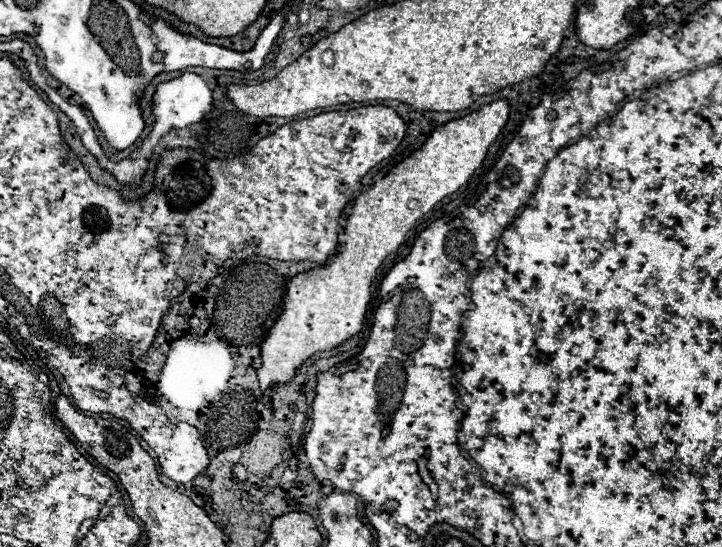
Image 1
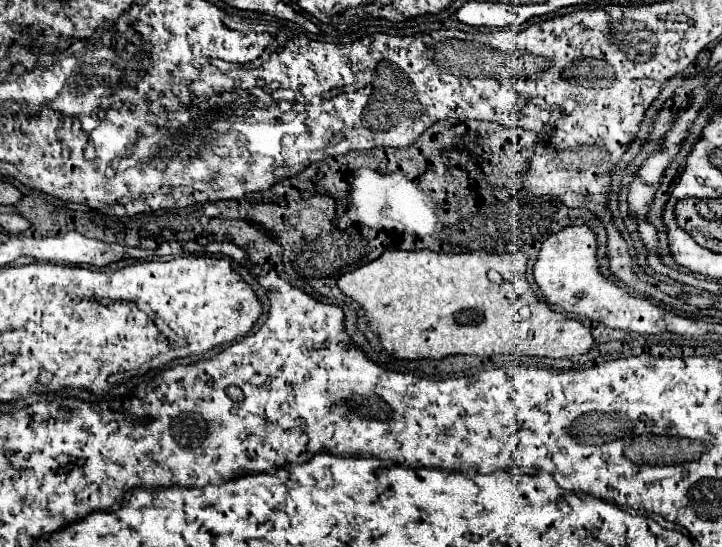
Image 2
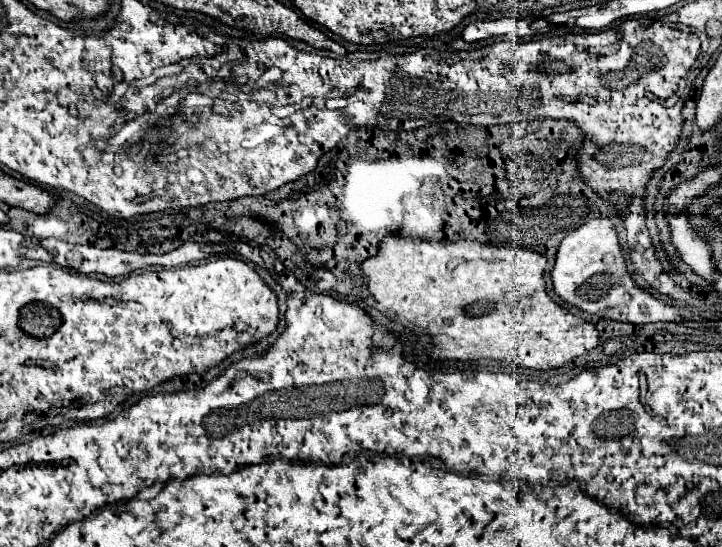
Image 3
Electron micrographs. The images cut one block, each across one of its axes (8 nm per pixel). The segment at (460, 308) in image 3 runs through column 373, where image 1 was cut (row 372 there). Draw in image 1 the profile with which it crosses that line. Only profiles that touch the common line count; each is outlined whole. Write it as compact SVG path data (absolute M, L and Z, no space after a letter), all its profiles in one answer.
M498 100L498 102L482 106L478 112L474 112L470 116L464 116L464 118L458 118L458 120L452 120L452 122L438 126L418 152L414 152L410 158L402 160L396 168L392 168L388 172L388 176L374 182L370 186L370 190L362 192L356 198L356 202L350 210L350 216L342 218L342 222L340 222L340 226L342 226L340 246L332 254L332 258L326 260L324 264L320 264L318 268L312 268L308 272L294 276L288 284L284 310L278 316L276 324L272 326L268 338L262 344L262 366L258 368L258 380L260 380L260 386L266 394L266 398L272 392L270 384L292 380L296 374L296 368L306 358L310 358L322 350L332 350L338 344L342 344L344 340L348 340L350 336L360 332L362 320L366 314L366 304L370 302L372 278L374 278L378 266L394 248L398 248L404 242L406 232L416 224L416 220L422 214L432 210L442 198L456 192L482 166L482 160L484 160L490 144L496 140L496 136L500 134L500 130L508 122L508 110L510 110L508 102Z

